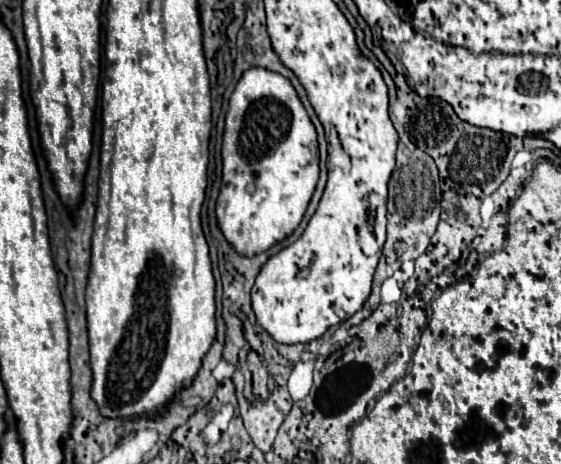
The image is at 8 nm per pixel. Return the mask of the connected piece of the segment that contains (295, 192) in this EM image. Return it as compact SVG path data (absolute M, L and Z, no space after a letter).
M249 68L229 98L225 118L223 186L217 200L221 232L243 256L265 252L299 226L317 180L317 130L295 86L267 68Z

